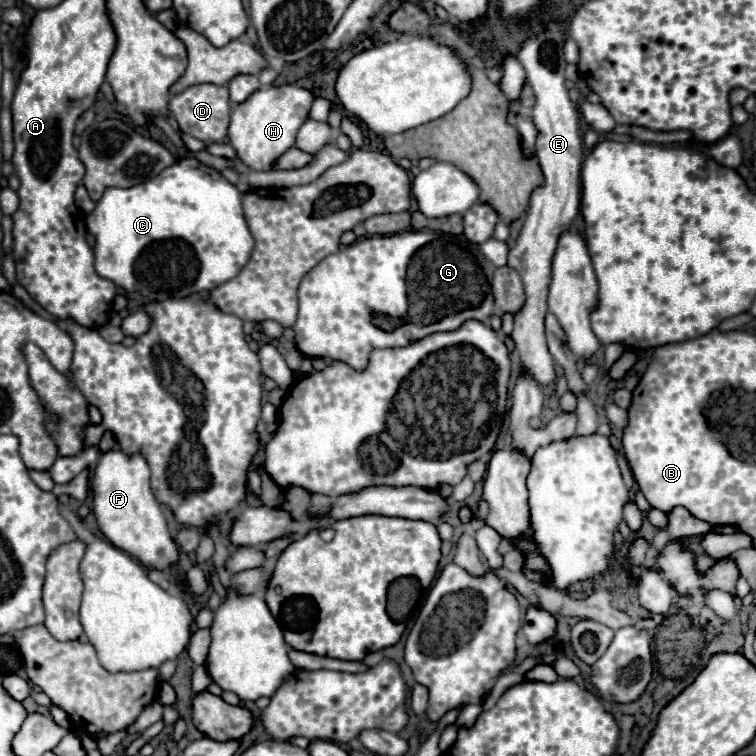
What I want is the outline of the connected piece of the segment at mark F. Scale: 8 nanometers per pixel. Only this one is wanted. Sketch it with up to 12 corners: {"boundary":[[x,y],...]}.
{"boundary":[[102,453],[98,527],[158,569],[178,559],[142,453]]}

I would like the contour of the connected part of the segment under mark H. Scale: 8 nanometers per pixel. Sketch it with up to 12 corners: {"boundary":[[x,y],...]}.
{"boundary":[[254,91],[230,109],[228,137],[256,171],[294,147],[312,93]]}

